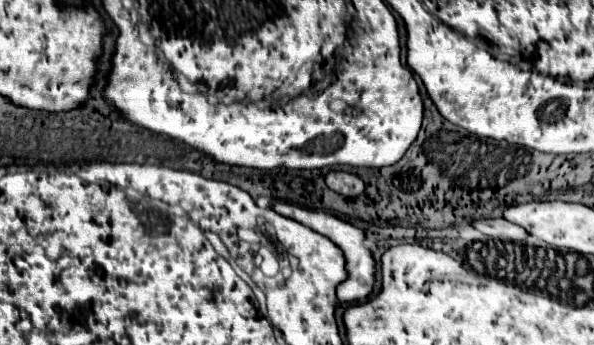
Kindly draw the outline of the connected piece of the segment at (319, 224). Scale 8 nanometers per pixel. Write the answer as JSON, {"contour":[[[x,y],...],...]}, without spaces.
{"contour":[[[274,203],[272,209],[284,217],[290,217],[290,219],[296,219],[300,221],[302,225],[310,227],[312,231],[328,237],[332,243],[336,243],[342,253],[344,253],[344,259],[346,259],[346,273],[348,277],[338,285],[336,289],[336,295],[342,303],[356,303],[360,299],[364,299],[370,291],[372,291],[372,283],[374,283],[374,259],[372,259],[372,253],[362,245],[364,241],[364,231],[354,227],[352,223],[348,221],[342,221],[326,211],[312,211],[312,209],[304,209],[304,207],[298,207],[298,205],[290,205],[290,203]]]}

